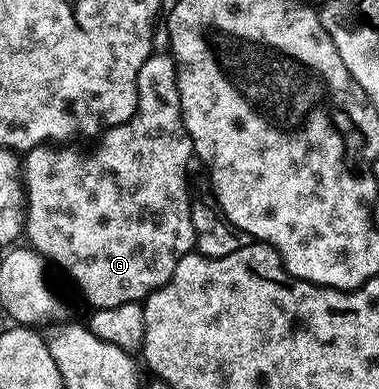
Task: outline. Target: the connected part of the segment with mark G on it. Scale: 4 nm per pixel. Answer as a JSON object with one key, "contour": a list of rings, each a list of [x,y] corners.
{"contour":[[[153,54],[138,73],[138,106],[136,112],[125,124],[114,124],[107,129],[108,133],[100,140],[100,145],[89,156],[76,156],[65,164],[55,164],[52,161],[51,147],[41,146],[30,148],[23,153],[23,177],[26,193],[26,219],[24,231],[26,240],[35,248],[41,256],[52,260],[76,283],[76,288],[92,303],[93,309],[109,308],[110,306],[122,306],[126,302],[142,302],[154,290],[158,290],[174,274],[174,266],[196,247],[196,235],[194,234],[194,222],[192,221],[193,197],[188,196],[188,163],[193,163],[192,139],[184,125],[182,110],[180,109],[180,95],[178,94],[178,82],[176,81],[176,61],[171,55]]]}

